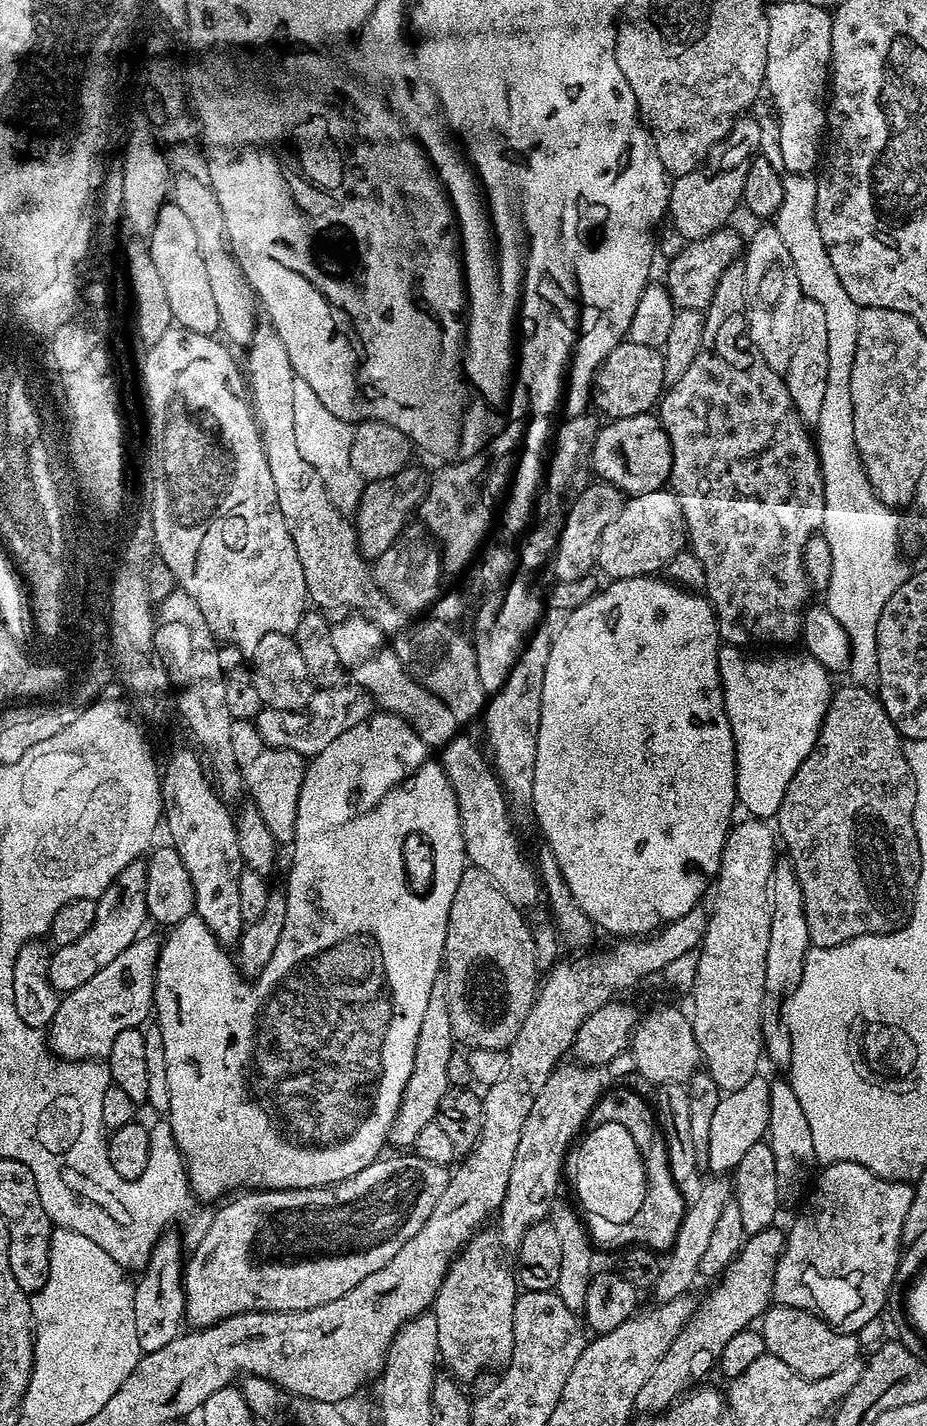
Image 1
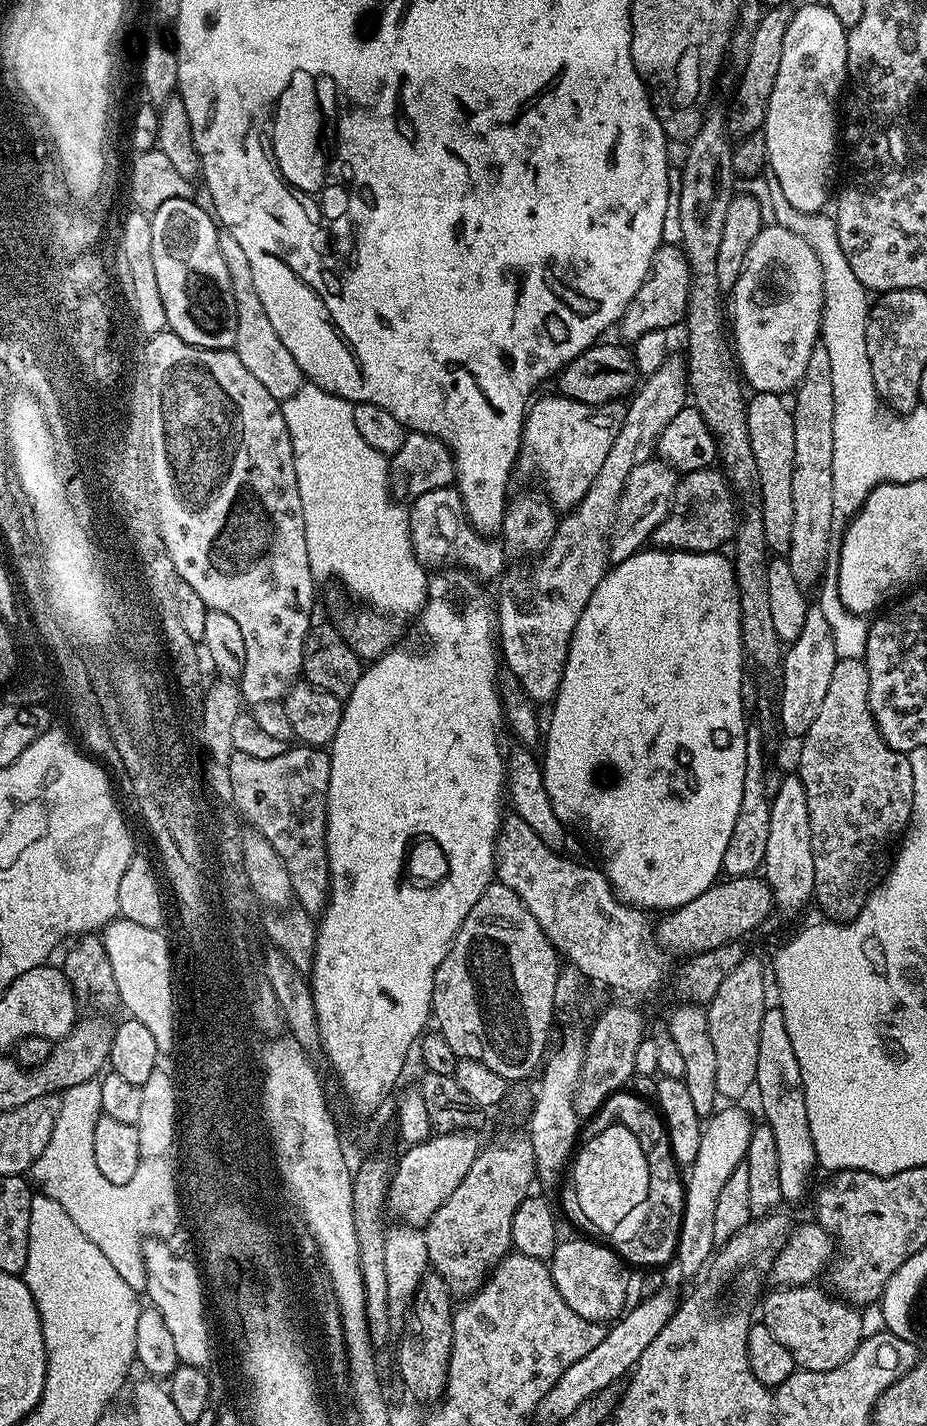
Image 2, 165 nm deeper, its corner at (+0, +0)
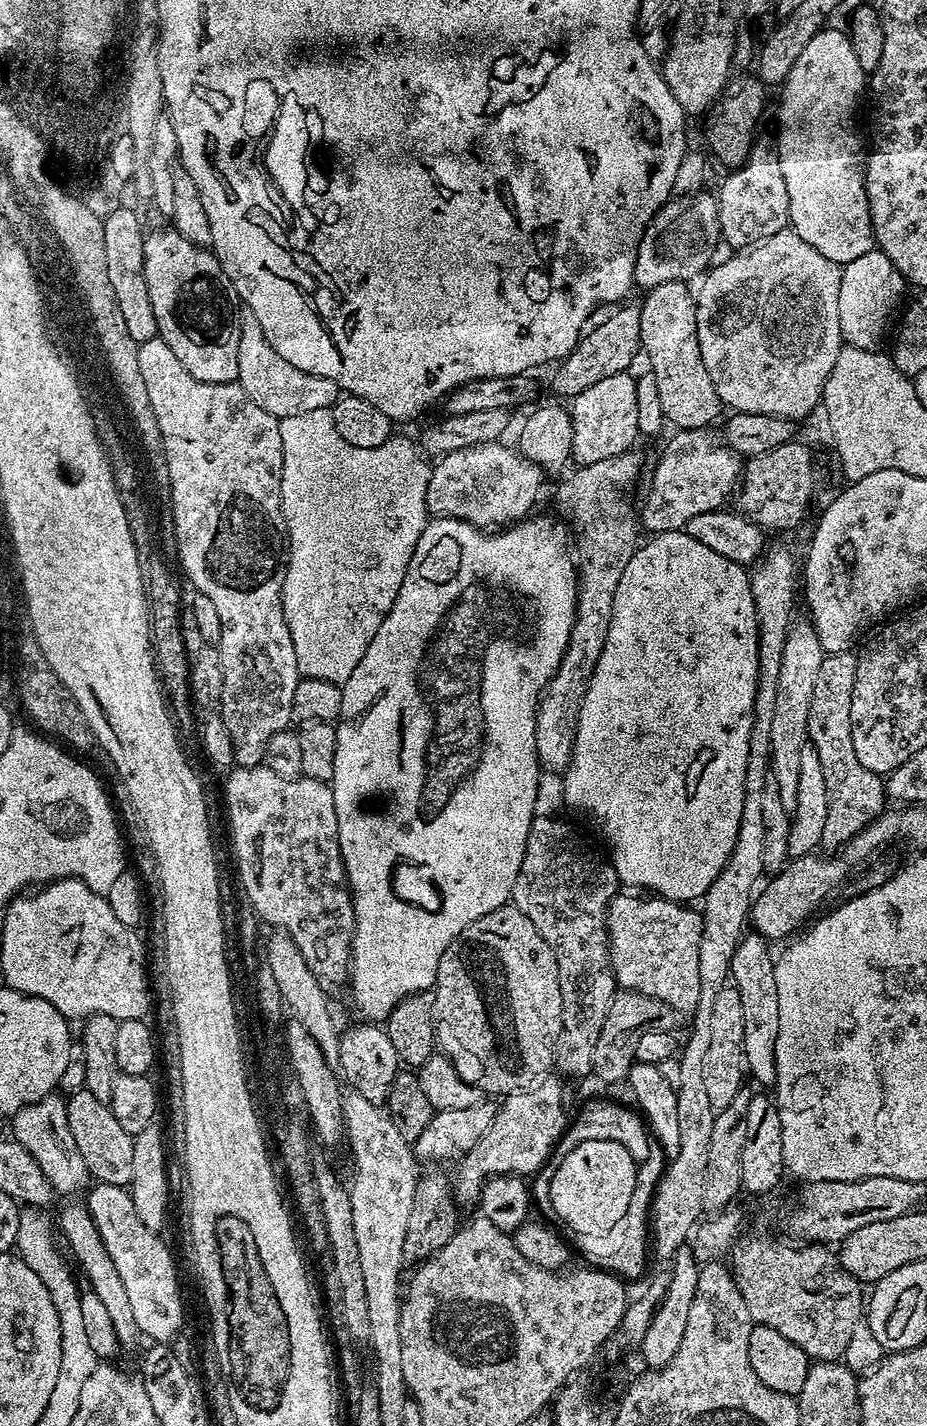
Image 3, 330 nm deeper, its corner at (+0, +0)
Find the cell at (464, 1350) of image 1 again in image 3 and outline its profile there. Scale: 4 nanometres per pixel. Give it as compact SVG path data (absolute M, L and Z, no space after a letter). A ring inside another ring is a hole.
M549 1074L531 1088L503 1097L490 1130L482 1134L482 1142L478 1142L474 1150L467 1152L455 1165L452 1194L457 1205L475 1205L485 1184L494 1176L528 1178L545 1167L548 1159L553 1159L556 1144L570 1123L570 1112L568 1116L568 1108L564 1105L563 1082L559 1075Z

